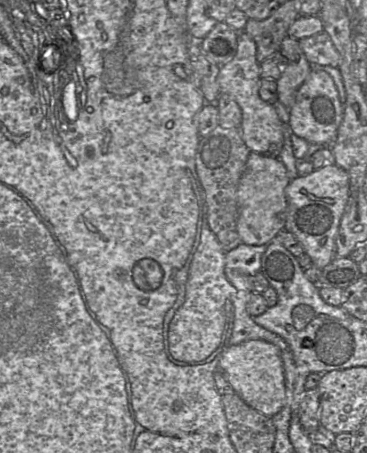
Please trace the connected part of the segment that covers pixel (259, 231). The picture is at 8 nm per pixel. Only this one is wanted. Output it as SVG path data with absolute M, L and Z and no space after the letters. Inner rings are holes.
M250 153L237 190L237 231L242 243L267 245L277 234L285 230L287 210L285 189L290 182L286 166L278 157Z

